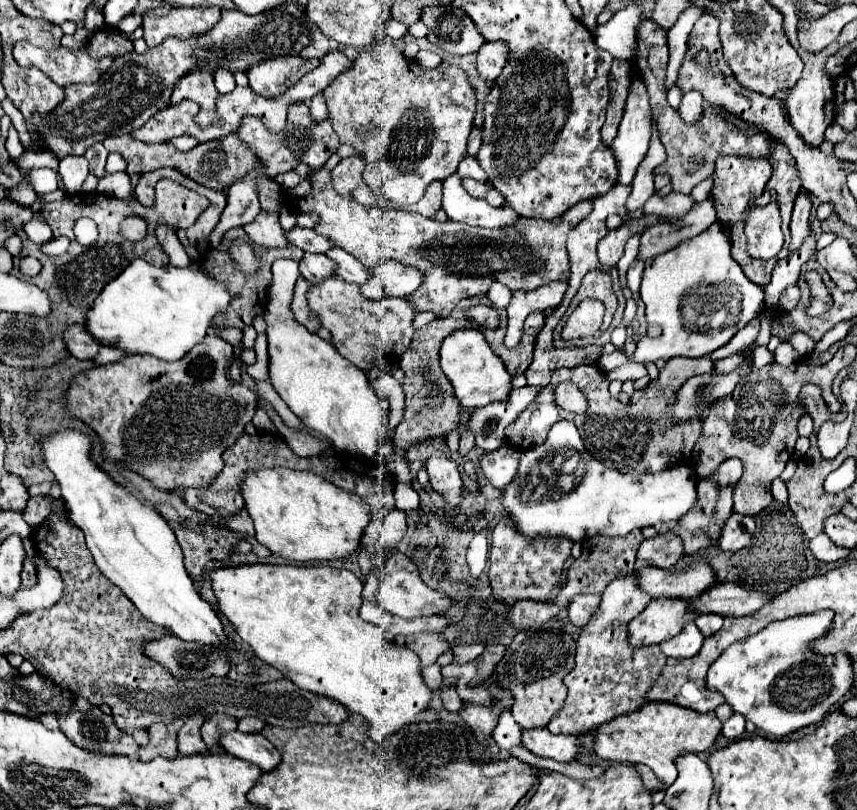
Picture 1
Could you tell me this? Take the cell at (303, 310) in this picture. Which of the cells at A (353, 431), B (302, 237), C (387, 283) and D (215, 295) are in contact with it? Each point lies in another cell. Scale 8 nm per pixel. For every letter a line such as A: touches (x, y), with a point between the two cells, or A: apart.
A: touches (294, 314)
B: apart
C: apart
D: apart

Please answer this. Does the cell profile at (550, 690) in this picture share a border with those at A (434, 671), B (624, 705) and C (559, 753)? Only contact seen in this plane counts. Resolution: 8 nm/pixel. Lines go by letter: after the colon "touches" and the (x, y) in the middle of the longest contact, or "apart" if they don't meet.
A: apart
B: touches (565, 685)
C: touches (533, 727)

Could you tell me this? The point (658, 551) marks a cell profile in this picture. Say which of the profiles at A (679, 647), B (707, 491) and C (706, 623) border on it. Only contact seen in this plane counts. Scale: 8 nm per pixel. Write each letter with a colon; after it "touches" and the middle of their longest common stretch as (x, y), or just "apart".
A: apart
B: touches (678, 539)
C: apart

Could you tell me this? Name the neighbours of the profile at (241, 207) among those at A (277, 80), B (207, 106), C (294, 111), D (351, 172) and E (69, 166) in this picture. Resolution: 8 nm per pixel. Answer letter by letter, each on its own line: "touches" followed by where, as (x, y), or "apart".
A: apart
B: apart
C: touches (262, 166)
D: apart
E: apart

